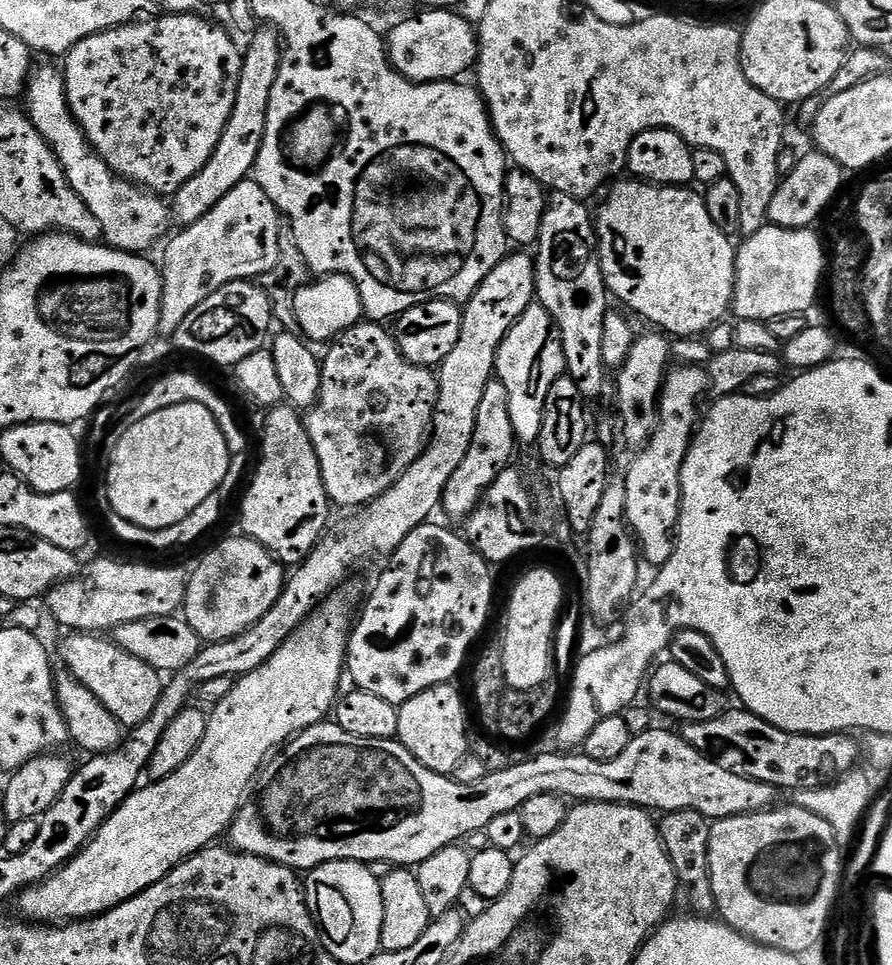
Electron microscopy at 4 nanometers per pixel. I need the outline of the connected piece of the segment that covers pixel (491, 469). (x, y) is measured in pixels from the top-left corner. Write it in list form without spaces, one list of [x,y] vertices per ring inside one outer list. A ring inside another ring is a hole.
[[[493,378],[482,393],[482,402],[478,405],[478,418],[474,418],[474,438],[470,438],[470,450],[466,450],[462,466],[458,466],[450,482],[446,482],[442,512],[457,522],[467,520],[497,474],[513,463],[512,455],[516,448],[518,449],[518,441],[514,434],[514,424],[510,422],[510,398],[506,398],[503,382],[499,378]]]

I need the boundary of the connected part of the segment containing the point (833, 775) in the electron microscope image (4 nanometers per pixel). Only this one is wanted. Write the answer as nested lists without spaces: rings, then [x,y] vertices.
[[[725,710],[713,720],[693,720],[682,729],[687,744],[718,762],[722,770],[730,770],[730,774],[773,784],[778,790],[807,790],[839,781],[857,767],[859,756],[861,759],[861,745],[859,748],[851,735],[797,736],[758,718],[753,712],[732,711]]]

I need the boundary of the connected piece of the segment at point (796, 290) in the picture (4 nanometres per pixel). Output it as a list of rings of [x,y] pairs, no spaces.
[[[765,226],[762,230],[758,230],[758,234],[747,237],[739,245],[736,253],[736,289],[734,290],[734,298],[732,299],[731,311],[734,313],[736,320],[762,320],[770,321],[778,318],[778,314],[794,314],[795,312],[804,314],[809,310],[808,307],[816,300],[816,295],[821,295],[822,281],[826,276],[826,248],[820,245],[820,240],[815,236],[812,228],[777,228],[775,226]]]

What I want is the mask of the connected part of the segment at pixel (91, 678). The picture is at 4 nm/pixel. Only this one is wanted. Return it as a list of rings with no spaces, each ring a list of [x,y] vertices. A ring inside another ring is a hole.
[[[72,634],[69,637],[60,648],[60,656],[64,659],[63,667],[71,672],[72,677],[82,682],[82,686],[86,686],[86,690],[90,690],[90,694],[94,694],[94,698],[98,698],[98,702],[102,702],[121,725],[135,726],[150,718],[154,706],[158,706],[161,673],[103,635]]]

